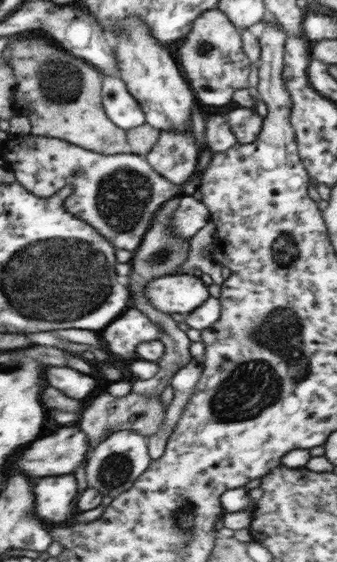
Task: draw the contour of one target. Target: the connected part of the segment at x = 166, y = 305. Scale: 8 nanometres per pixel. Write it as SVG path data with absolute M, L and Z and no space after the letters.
M167 275L145 283L145 301L161 313L191 313L207 300L205 285L193 275Z

